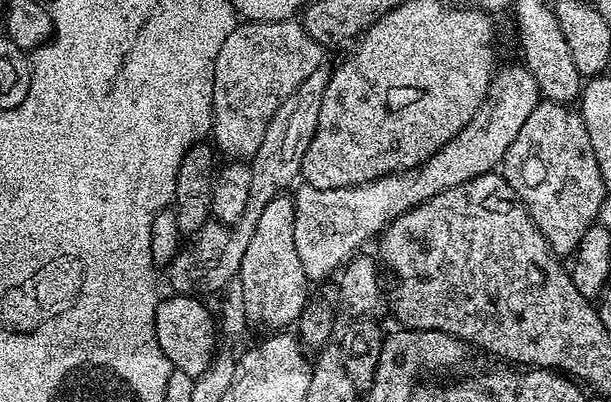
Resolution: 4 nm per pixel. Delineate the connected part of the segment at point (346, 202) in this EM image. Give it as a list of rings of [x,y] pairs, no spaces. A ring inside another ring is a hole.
[[[522,64],[507,66],[498,71],[491,80],[491,87],[487,89],[487,98],[479,105],[473,120],[449,140],[449,144],[442,146],[422,166],[413,170],[404,170],[398,174],[386,174],[384,178],[378,178],[372,182],[366,182],[363,186],[346,186],[345,188],[313,188],[306,184],[294,187],[295,211],[293,212],[293,244],[297,244],[297,257],[301,259],[301,268],[305,268],[305,276],[312,283],[334,275],[344,264],[358,255],[367,238],[374,239],[382,235],[390,226],[393,219],[399,217],[407,210],[420,206],[425,200],[445,192],[462,182],[468,182],[482,174],[492,173],[502,163],[505,152],[509,152],[509,144],[517,140],[517,132],[521,132],[521,124],[529,120],[529,112],[541,101],[541,95],[537,88],[537,80],[527,71]]]

